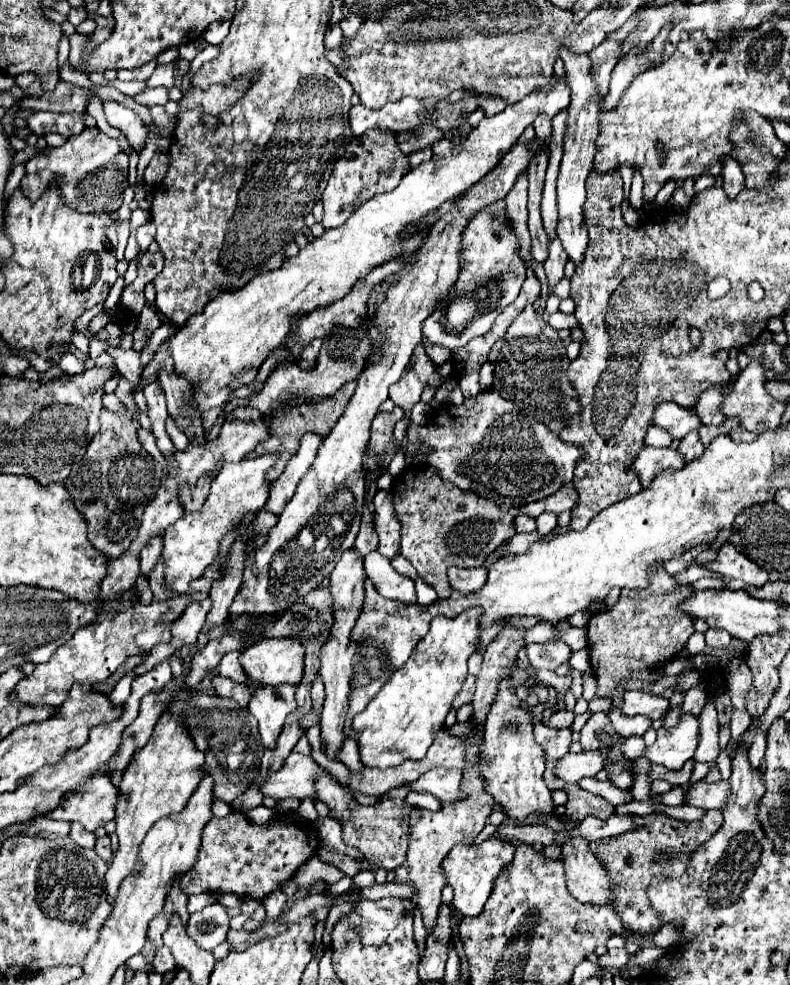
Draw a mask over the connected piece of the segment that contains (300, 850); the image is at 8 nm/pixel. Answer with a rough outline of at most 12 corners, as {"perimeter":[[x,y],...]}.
{"perimeter":[[298,813],[204,827],[188,895],[262,899],[316,853]]}

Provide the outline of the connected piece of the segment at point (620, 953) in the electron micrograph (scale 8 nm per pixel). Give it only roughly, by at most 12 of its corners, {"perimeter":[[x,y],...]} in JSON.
{"perimeter":[[610,949],[600,957],[600,967],[624,967],[628,951]]}

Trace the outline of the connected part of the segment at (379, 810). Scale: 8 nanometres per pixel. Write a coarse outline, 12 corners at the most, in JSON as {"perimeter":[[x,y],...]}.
{"perimeter":[[330,775],[318,801],[342,823],[342,841],[374,869],[404,863],[414,807],[408,785],[362,807]]}

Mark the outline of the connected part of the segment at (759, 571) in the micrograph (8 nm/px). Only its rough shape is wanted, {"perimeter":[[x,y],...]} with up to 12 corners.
{"perimeter":[[722,545],[704,567],[722,577],[742,579],[754,587],[768,581],[768,571]]}

